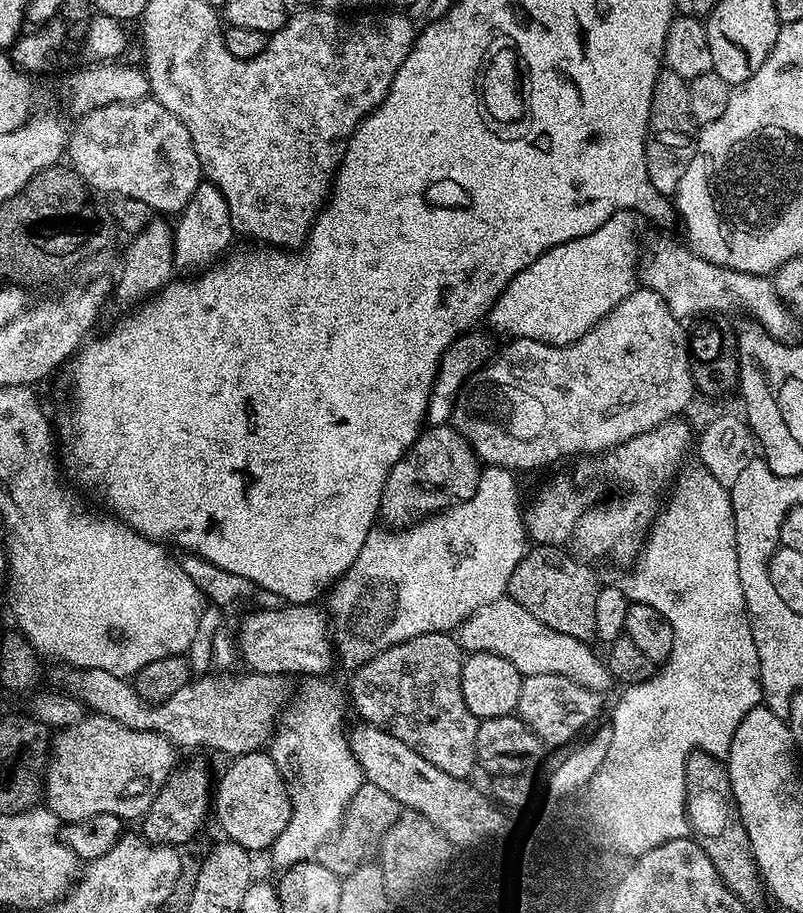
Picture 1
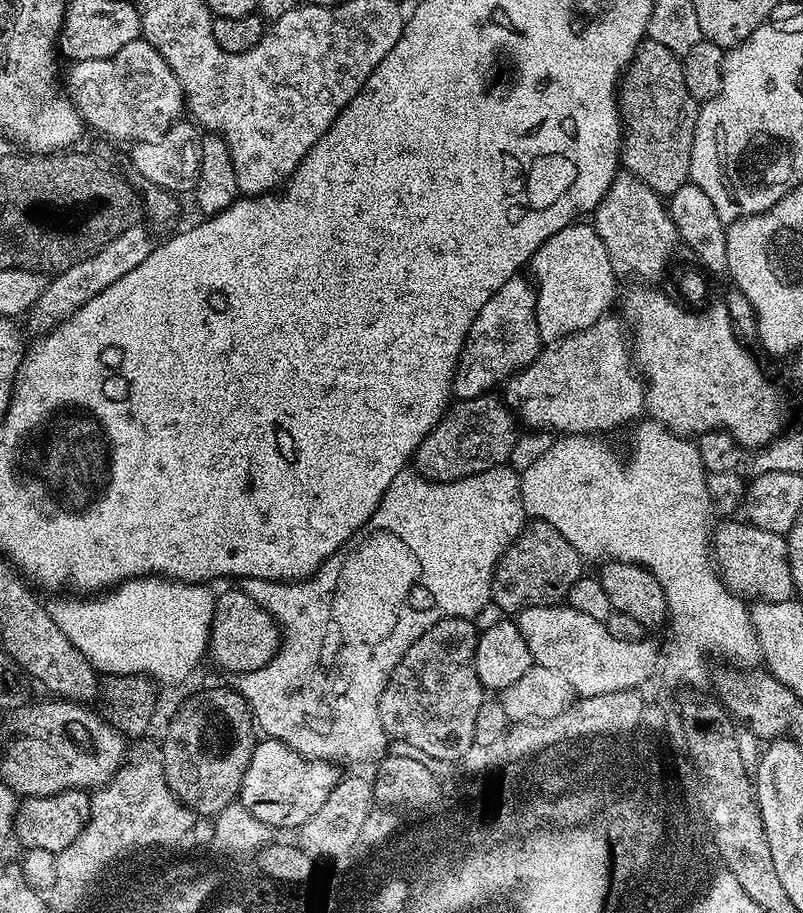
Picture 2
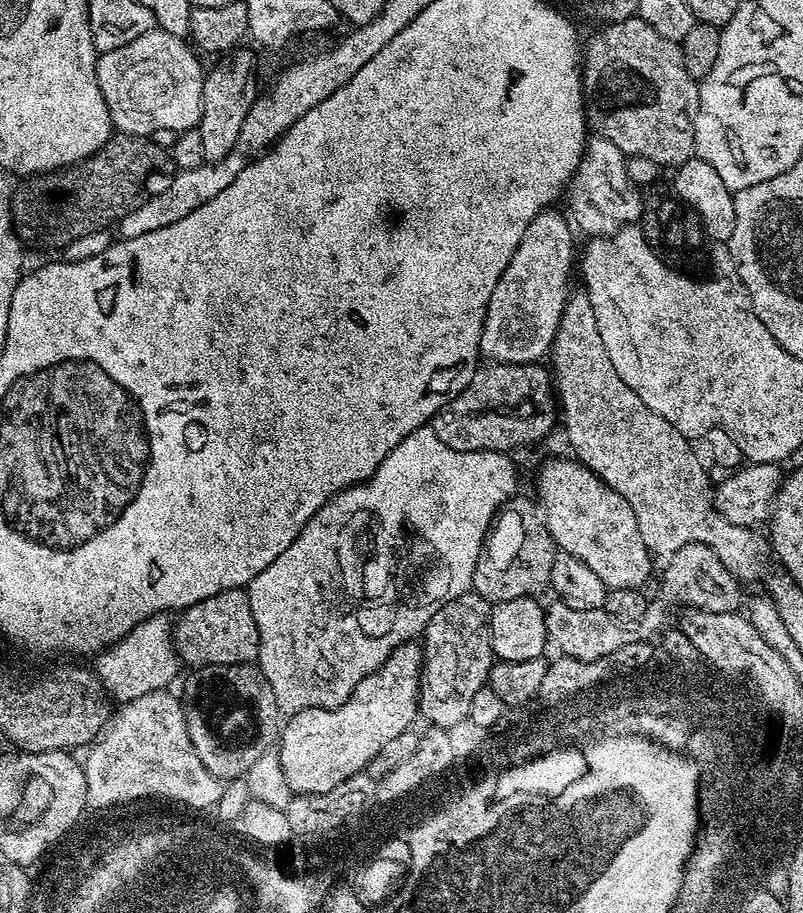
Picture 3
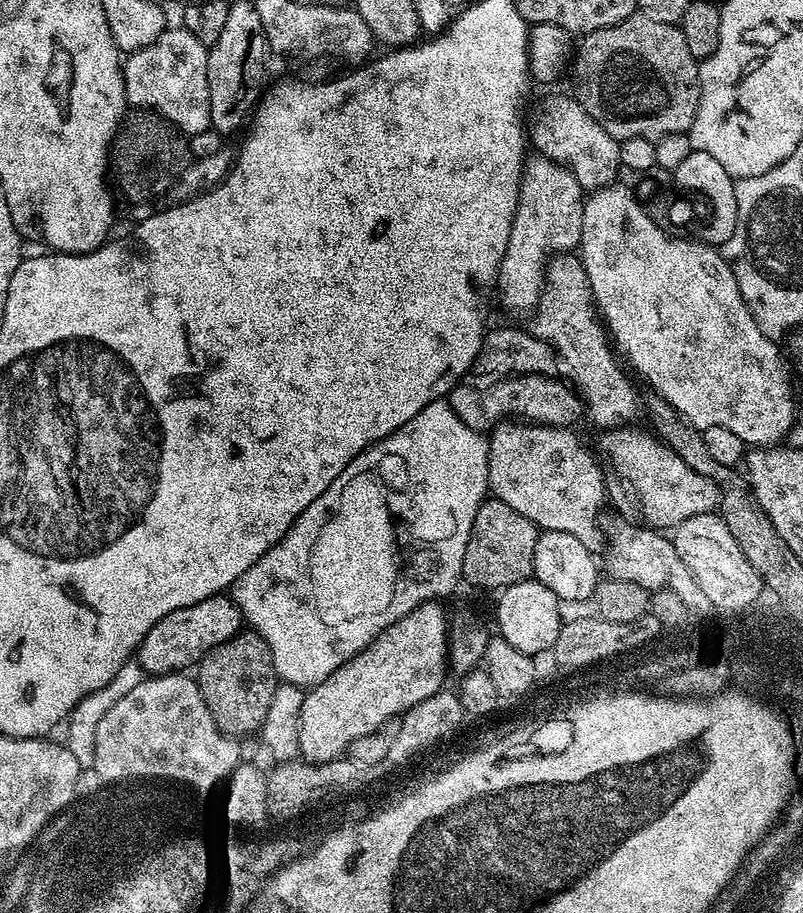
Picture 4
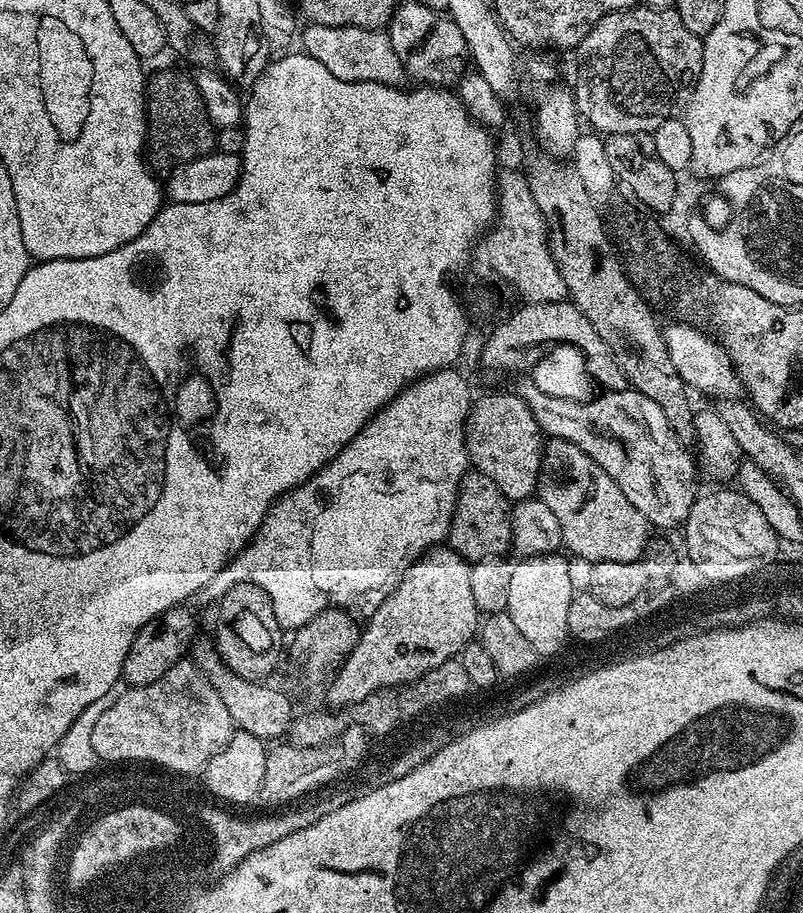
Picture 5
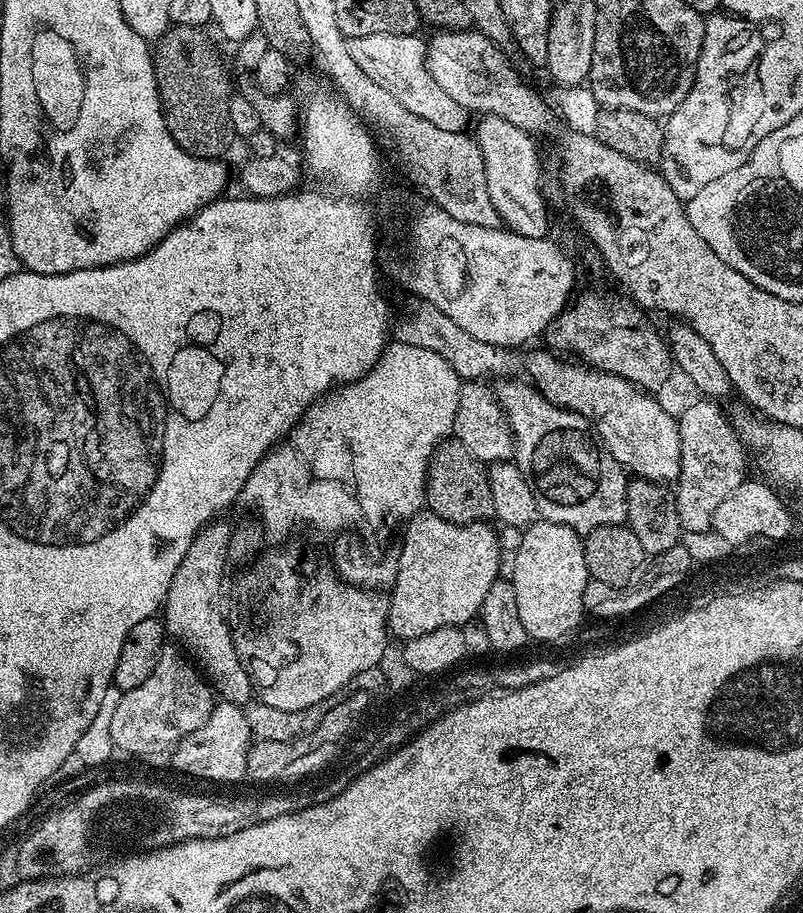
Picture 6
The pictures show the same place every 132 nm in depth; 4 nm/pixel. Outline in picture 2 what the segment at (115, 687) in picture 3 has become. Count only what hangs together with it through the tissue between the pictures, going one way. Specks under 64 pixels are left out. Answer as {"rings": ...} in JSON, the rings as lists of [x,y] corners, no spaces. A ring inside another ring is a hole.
{"rings":[[[138,576],[134,580],[125,580],[123,584],[115,585],[103,594],[92,594],[87,598],[72,598],[76,600],[56,600],[53,604],[49,603],[47,605],[47,610],[50,618],[54,618],[54,622],[58,622],[58,630],[62,630],[62,634],[66,634],[66,638],[70,638],[70,642],[74,642],[76,649],[91,664],[98,666],[101,673],[110,676],[146,676],[160,686],[163,686],[163,684],[180,684],[199,666],[200,659],[206,656],[209,651],[208,635],[212,629],[212,619],[216,613],[217,593],[215,591],[211,592],[208,588],[211,587],[207,583],[187,584],[184,580],[170,580],[166,576]]]}

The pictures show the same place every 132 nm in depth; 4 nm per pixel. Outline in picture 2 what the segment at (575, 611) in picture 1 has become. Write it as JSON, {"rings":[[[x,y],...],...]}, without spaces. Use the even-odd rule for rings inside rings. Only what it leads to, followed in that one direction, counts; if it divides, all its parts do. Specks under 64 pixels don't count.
{"rings":[[[542,520],[525,523],[520,536],[496,564],[491,603],[504,611],[501,613],[516,614],[522,608],[567,601],[574,582],[578,582],[585,571],[583,563],[580,552],[574,550],[574,546],[570,546],[554,526]]]}

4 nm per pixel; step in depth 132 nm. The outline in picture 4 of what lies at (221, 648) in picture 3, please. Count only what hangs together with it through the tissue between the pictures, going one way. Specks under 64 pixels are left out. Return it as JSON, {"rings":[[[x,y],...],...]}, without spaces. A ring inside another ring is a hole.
{"rings":[[[231,595],[211,596],[194,606],[174,610],[166,614],[146,634],[138,649],[138,662],[145,673],[152,676],[180,674],[200,663],[203,656],[212,647],[220,646],[233,639],[242,631],[240,608],[232,601]]]}

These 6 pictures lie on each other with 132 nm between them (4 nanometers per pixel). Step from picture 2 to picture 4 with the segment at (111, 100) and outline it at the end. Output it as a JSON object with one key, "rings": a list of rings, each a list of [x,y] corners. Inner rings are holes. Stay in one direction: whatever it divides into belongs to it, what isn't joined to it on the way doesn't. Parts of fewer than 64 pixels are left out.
{"rings":[[[182,26],[165,27],[164,32],[150,46],[131,53],[123,61],[124,99],[133,109],[151,110],[160,113],[165,120],[171,122],[183,135],[191,137],[202,130],[212,127],[210,120],[210,82],[206,78],[206,62],[209,45],[198,42],[194,34],[190,34]]]}

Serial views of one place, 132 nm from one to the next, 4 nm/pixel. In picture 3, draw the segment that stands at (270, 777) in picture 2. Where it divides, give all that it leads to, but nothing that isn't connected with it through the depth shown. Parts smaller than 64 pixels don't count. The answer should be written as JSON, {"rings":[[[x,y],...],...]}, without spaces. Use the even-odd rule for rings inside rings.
{"rings":[[[409,642],[398,646],[386,658],[386,662],[374,674],[362,678],[350,698],[337,708],[307,708],[302,712],[293,712],[287,717],[284,730],[280,735],[278,753],[282,774],[293,793],[301,796],[321,796],[334,786],[346,782],[354,774],[362,771],[374,759],[388,742],[398,738],[413,727],[412,719],[418,716],[420,687],[424,670],[424,649],[419,643]]]}

